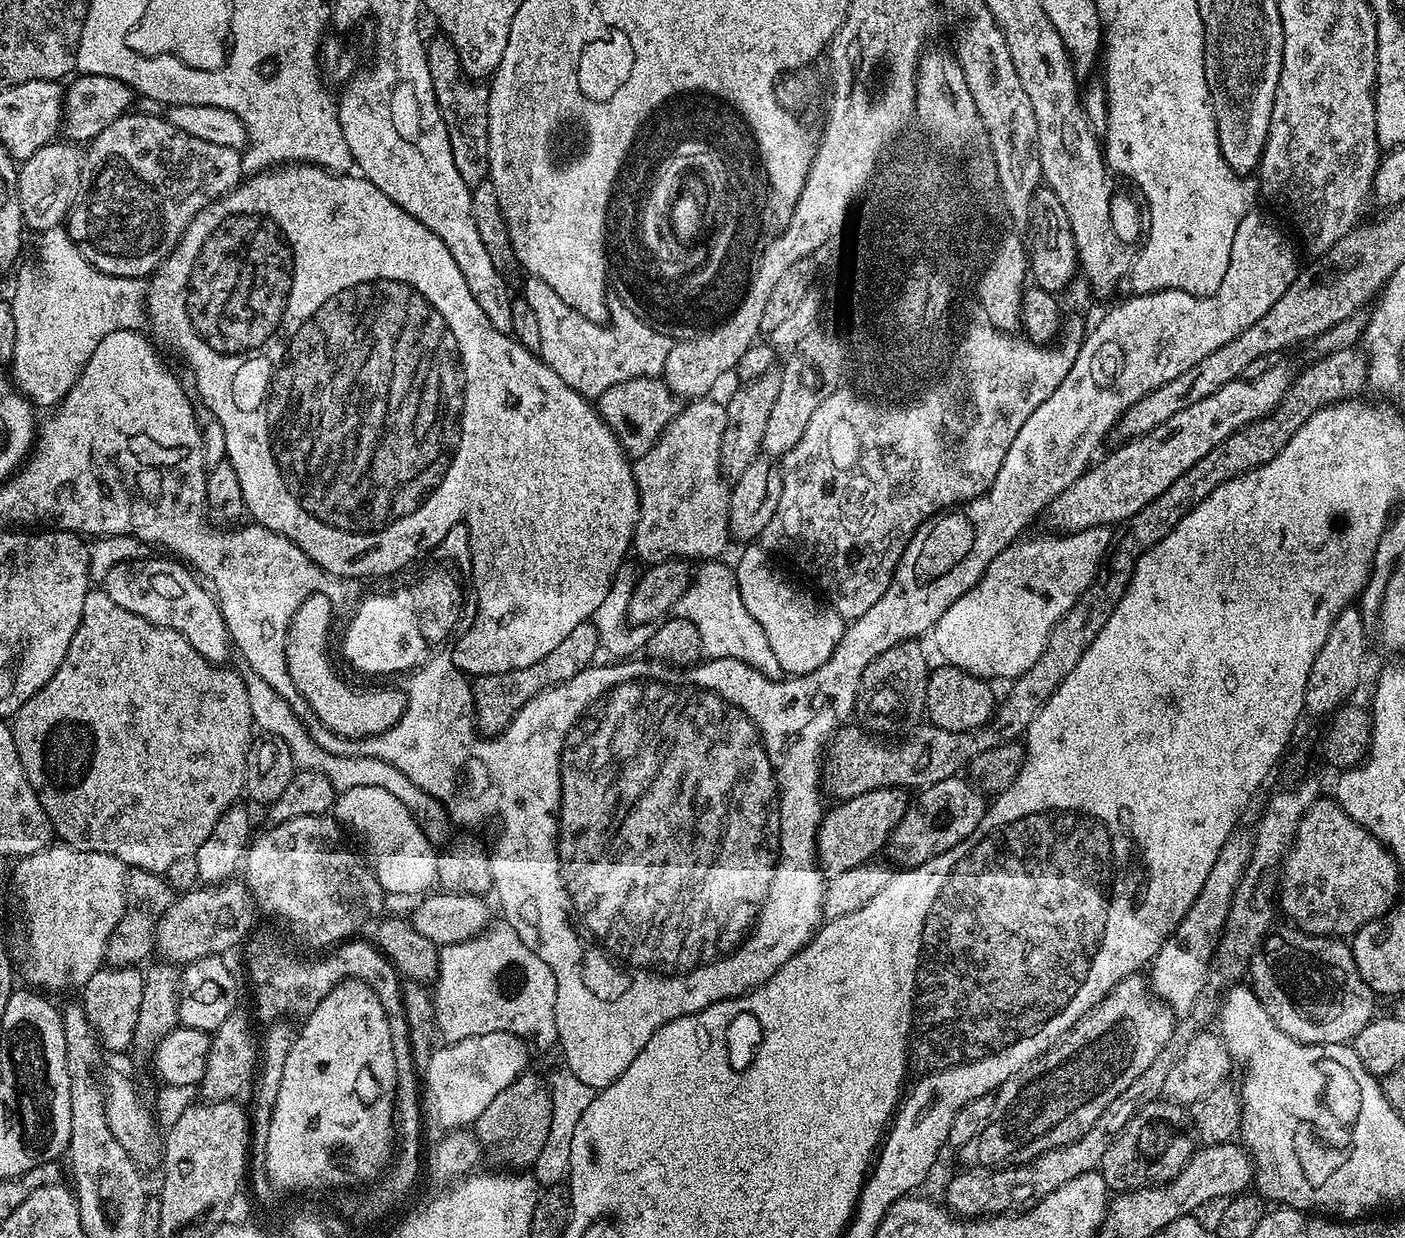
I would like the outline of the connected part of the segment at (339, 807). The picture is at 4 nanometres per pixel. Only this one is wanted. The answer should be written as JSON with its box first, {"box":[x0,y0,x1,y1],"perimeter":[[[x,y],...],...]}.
{"box":[334,786,440,896],"perimeter":[[[354,786],[354,790],[335,797],[334,815],[347,831],[349,828],[364,843],[370,867],[385,893],[412,896],[415,892],[431,893],[437,887],[440,874],[437,849],[424,833],[421,821],[408,812],[394,794],[379,786]]]}

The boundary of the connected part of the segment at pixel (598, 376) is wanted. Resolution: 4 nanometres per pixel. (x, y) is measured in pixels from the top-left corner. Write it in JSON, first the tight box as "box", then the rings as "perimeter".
{"box":[522,277,675,400],"perimeter":[[[527,277],[525,281],[522,297],[528,302],[539,326],[539,359],[550,366],[568,388],[583,394],[585,399],[594,400],[610,386],[629,381],[630,378],[659,377],[663,373],[675,341],[646,326],[630,313],[622,301],[615,298],[609,301],[608,324],[603,324],[586,319],[568,307],[541,279]]]}

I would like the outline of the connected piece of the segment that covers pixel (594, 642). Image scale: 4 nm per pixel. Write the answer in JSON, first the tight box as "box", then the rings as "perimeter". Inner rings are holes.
{"box":[471,623,601,738],"perimeter":[[[595,623],[579,624],[574,626],[574,630],[570,630],[570,634],[566,634],[566,638],[562,638],[562,643],[550,650],[550,654],[546,654],[546,658],[534,662],[534,666],[475,677],[471,681],[472,703],[479,731],[488,738],[499,736],[518,714],[518,710],[522,710],[522,706],[530,702],[530,698],[534,698],[539,692],[545,692],[553,684],[574,678],[574,674],[578,674],[583,668],[593,667],[595,660],[592,659],[601,648],[600,631],[596,629]]]}

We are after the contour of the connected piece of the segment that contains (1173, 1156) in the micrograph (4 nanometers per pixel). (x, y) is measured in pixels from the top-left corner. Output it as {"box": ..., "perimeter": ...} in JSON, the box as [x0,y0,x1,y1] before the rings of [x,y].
{"box":[1098,1102,1194,1194],"perimeter":[[[1164,1102],[1147,1104],[1122,1129],[1118,1138],[1110,1142],[1110,1150],[1106,1150],[1106,1155],[1103,1156],[1098,1169],[1108,1189],[1119,1194],[1134,1192],[1138,1188],[1160,1186],[1169,1180],[1174,1180],[1178,1173],[1186,1167],[1194,1151],[1193,1137],[1191,1135],[1188,1135],[1189,1137],[1172,1136],[1163,1144],[1164,1123],[1175,1118],[1175,1111],[1177,1112],[1175,1107]]]}

